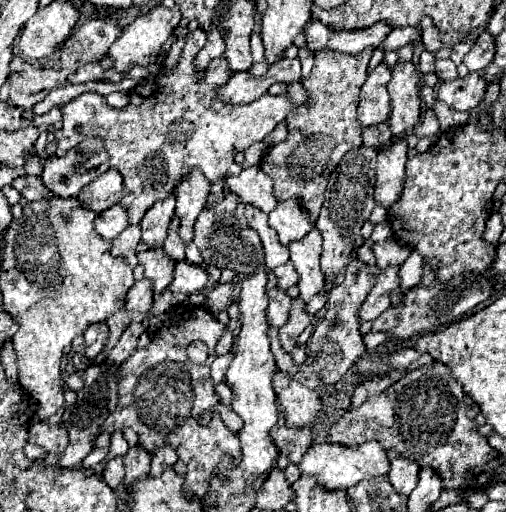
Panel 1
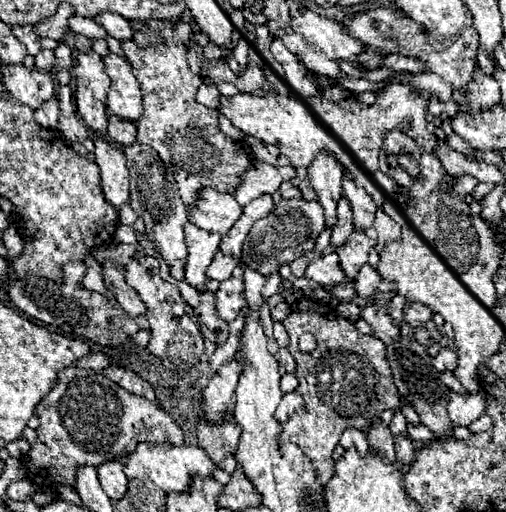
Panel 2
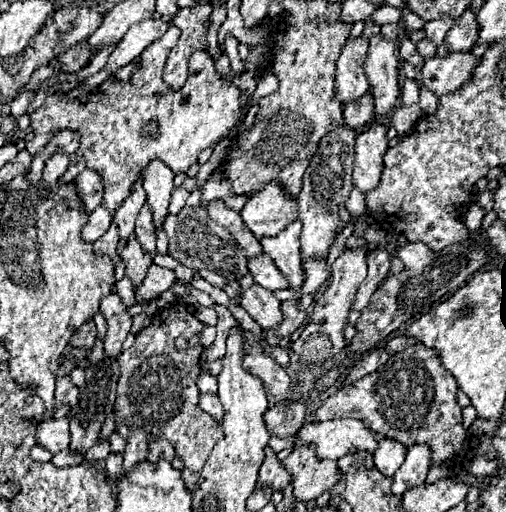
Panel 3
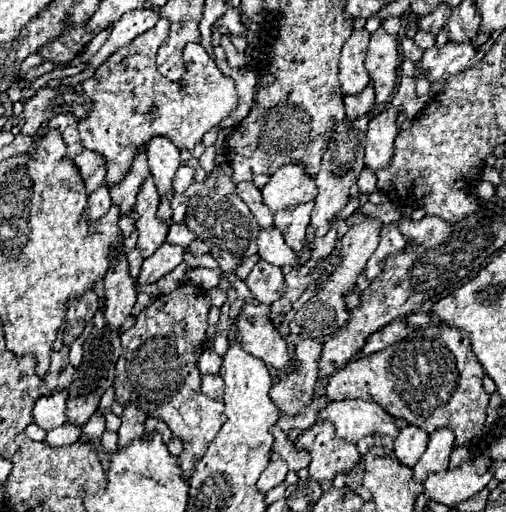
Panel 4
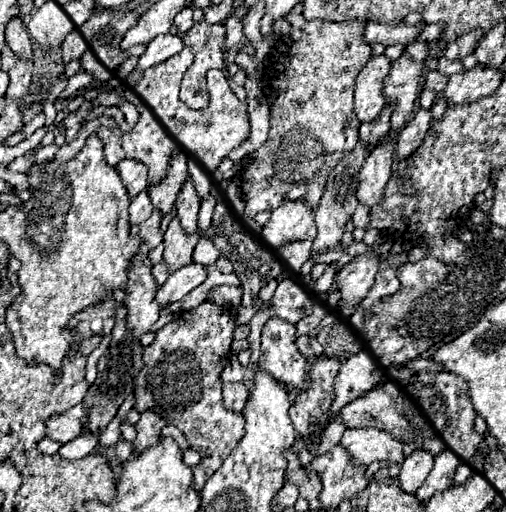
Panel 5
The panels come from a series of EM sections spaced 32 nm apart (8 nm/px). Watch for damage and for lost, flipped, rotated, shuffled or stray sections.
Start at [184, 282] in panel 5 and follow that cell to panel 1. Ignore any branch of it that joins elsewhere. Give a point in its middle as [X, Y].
[189, 278]

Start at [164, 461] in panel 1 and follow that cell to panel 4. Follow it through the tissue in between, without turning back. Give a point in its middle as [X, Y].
[152, 426]

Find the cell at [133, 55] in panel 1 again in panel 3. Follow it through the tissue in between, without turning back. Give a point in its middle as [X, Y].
[140, 7]

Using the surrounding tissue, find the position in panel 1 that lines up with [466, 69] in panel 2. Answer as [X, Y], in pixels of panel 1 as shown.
[22, 92]

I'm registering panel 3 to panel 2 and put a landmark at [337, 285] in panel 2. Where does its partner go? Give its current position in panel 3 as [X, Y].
[150, 293]

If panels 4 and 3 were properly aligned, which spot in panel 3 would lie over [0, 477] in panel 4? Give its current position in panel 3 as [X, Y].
[9, 499]

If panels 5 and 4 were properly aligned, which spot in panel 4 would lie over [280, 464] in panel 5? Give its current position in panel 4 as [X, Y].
[266, 441]

